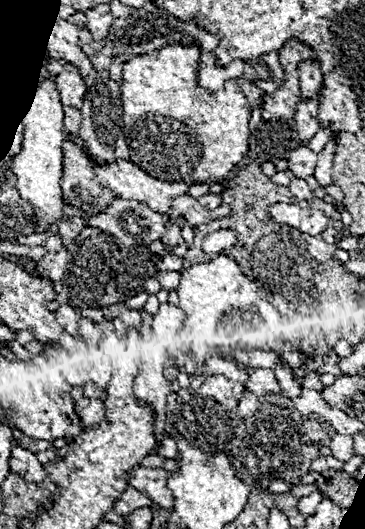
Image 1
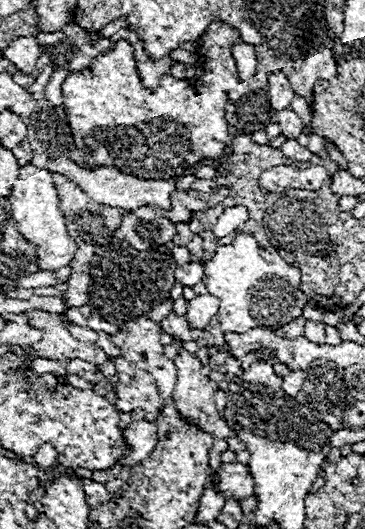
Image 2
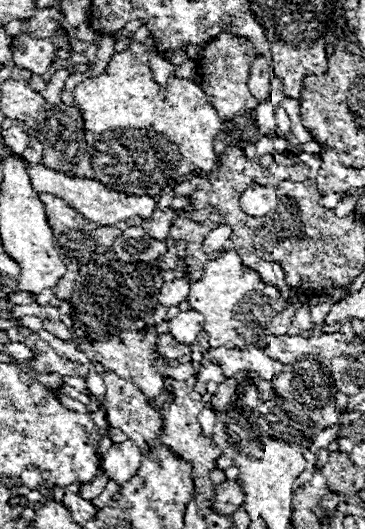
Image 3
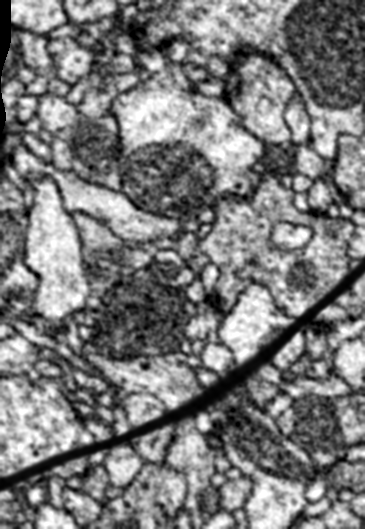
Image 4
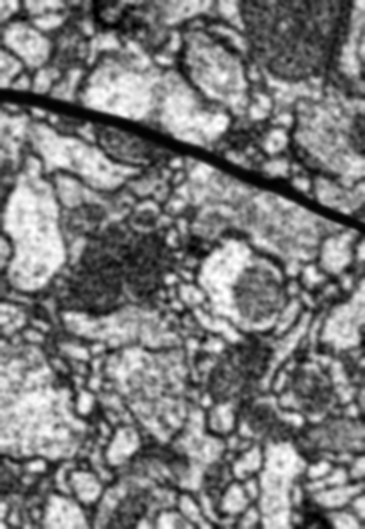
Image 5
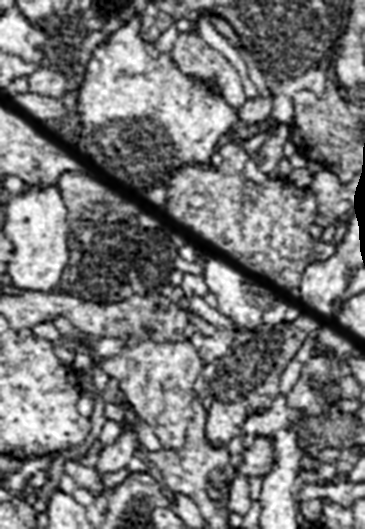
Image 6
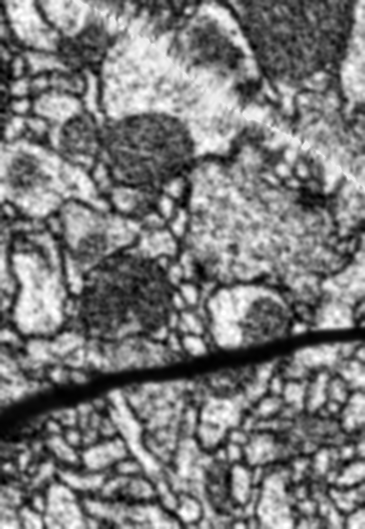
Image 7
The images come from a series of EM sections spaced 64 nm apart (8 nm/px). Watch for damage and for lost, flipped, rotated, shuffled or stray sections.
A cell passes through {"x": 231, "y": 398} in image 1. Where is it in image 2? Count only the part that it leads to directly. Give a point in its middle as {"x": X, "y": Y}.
{"x": 285, "y": 440}

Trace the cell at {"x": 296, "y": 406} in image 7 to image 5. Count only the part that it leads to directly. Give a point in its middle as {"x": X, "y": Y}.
{"x": 309, "y": 390}

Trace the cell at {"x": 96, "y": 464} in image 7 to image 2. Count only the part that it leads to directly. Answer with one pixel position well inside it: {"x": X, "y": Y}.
{"x": 141, "y": 435}

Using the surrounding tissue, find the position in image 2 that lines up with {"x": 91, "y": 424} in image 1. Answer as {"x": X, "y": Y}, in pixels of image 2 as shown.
{"x": 149, "y": 441}

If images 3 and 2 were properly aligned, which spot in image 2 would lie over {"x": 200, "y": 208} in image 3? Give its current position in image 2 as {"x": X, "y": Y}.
{"x": 214, "y": 190}

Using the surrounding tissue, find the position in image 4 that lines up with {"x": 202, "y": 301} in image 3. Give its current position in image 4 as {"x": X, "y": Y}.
{"x": 232, "y": 336}

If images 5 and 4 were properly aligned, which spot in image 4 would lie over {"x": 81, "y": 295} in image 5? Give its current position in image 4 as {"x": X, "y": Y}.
{"x": 103, "y": 335}

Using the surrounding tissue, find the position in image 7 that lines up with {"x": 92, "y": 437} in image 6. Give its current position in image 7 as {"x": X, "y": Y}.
{"x": 85, "y": 425}

